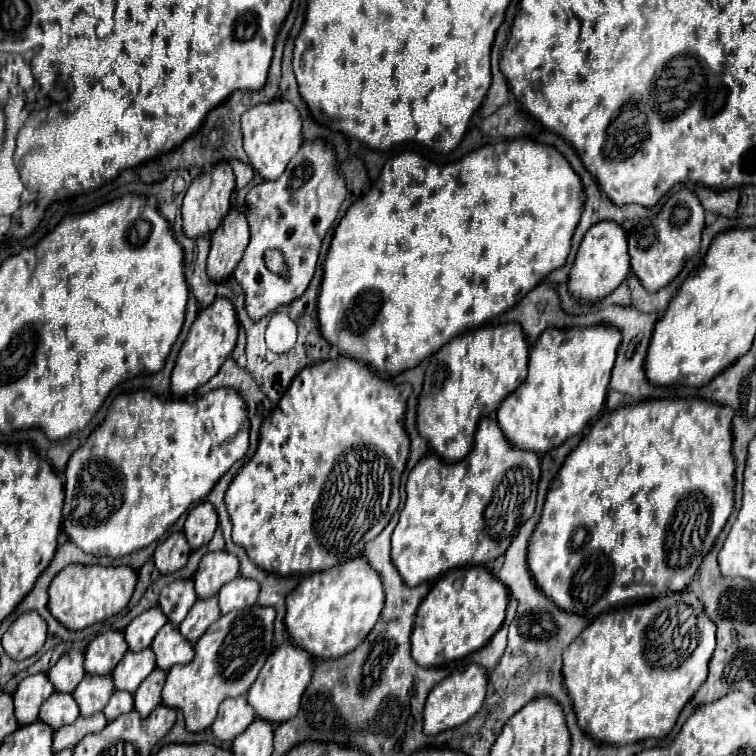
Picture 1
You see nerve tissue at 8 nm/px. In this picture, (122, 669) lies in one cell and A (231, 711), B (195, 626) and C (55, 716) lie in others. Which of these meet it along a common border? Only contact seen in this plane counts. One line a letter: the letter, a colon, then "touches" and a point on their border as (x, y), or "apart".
A: apart
B: apart
C: apart

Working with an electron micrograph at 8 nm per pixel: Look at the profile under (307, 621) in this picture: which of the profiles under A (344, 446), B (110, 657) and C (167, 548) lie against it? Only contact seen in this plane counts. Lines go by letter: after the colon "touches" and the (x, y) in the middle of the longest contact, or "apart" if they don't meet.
A: touches (331, 568)
B: apart
C: apart

